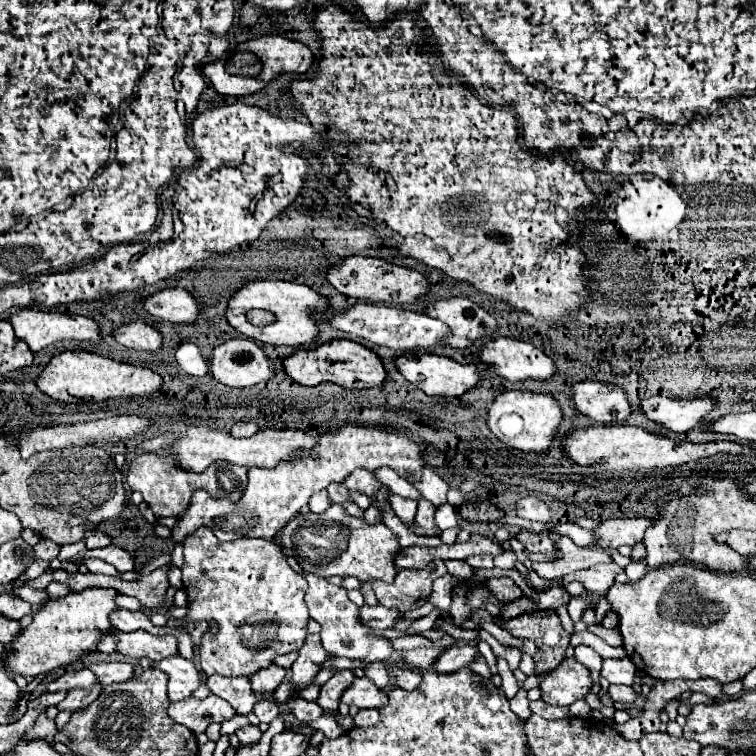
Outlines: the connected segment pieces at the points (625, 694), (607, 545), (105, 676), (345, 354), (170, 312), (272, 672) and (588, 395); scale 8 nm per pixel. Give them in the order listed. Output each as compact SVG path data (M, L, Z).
M611 685L609 695L613 697L613 701L621 701L621 703L635 703L635 699L639 697L631 687L625 685Z
M609 519L603 521L595 533L599 535L599 547L603 549L617 549L621 545L629 545L633 547L635 543L643 541L643 533L645 529L651 525L653 521L649 519Z
M93 663L89 669L103 687L133 677L133 665L129 663Z
M335 339L329 343L319 345L311 351L295 351L283 359L283 371L299 385L315 387L319 383L337 383L345 389L367 389L367 387L379 387L387 379L387 373L383 369L381 359L365 349L363 345L347 339Z
M163 289L143 299L143 309L163 321L193 323L199 317L197 301L185 289Z
M271 665L251 677L251 687L257 695L267 695L273 693L283 679L285 679L285 669L279 665Z
M581 381L573 385L573 407L597 423L621 423L631 415L627 395L609 383Z

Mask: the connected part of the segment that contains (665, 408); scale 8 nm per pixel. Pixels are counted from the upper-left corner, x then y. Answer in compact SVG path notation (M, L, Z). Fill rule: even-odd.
M655 395L649 399L641 399L639 409L645 413L649 421L659 423L667 431L687 433L693 427L697 427L707 413L715 409L715 401L711 401L709 397L683 401L683 399L669 399Z

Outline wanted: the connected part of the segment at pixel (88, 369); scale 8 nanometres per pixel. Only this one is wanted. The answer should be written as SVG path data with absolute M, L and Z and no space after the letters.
M63 351L55 355L49 365L43 369L43 373L37 377L37 387L41 393L57 399L93 399L103 401L109 397L131 397L131 395L149 395L155 393L163 379L145 367L135 367L127 363L117 363L109 357L87 353L87 351Z

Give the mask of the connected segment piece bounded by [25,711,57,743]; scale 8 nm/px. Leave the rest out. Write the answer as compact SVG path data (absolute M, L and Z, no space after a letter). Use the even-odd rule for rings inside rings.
M45 711L37 717L35 725L25 731L27 739L45 739L47 743L53 743L53 735L55 735L55 733L57 733L57 725L55 725L53 719L47 717Z

